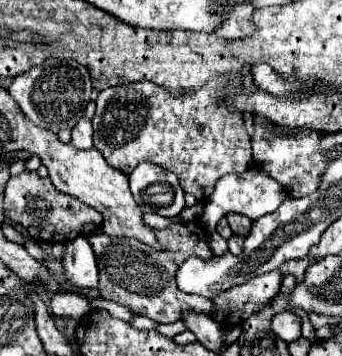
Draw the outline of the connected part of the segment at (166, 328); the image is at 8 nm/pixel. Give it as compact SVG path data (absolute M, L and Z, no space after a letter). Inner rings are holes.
M175 321L175 323L169 323L169 325L159 325L155 331L159 335L165 335L165 337L175 337L177 333L185 331L185 325L183 325L183 321Z

